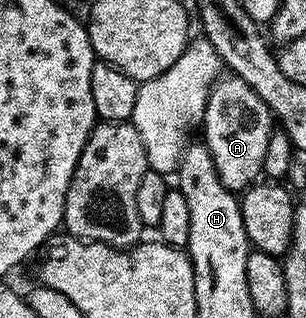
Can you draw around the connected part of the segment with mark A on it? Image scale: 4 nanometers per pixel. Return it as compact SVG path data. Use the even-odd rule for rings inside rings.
M218 77L209 87L209 99L205 101L205 135L203 141L215 160L215 172L225 187L234 192L244 192L262 177L267 156L267 140L273 135L275 119L267 104L242 78Z

